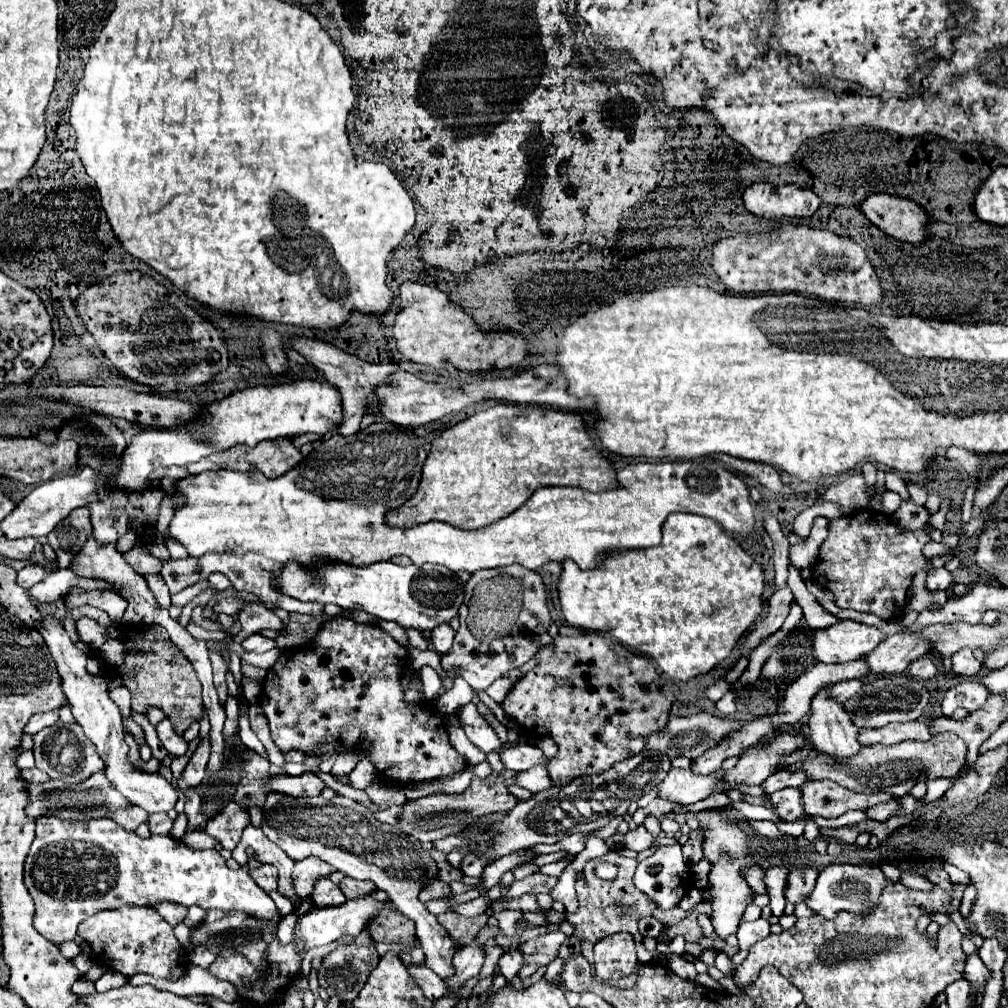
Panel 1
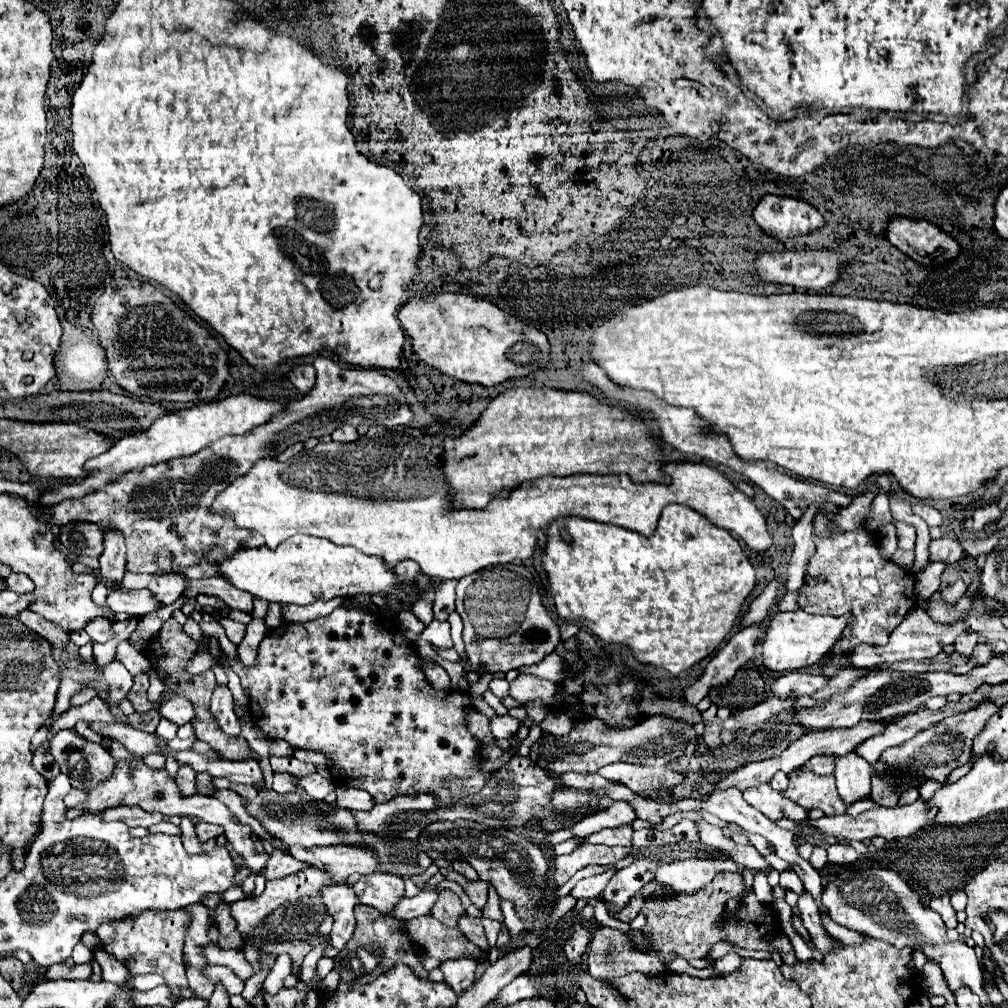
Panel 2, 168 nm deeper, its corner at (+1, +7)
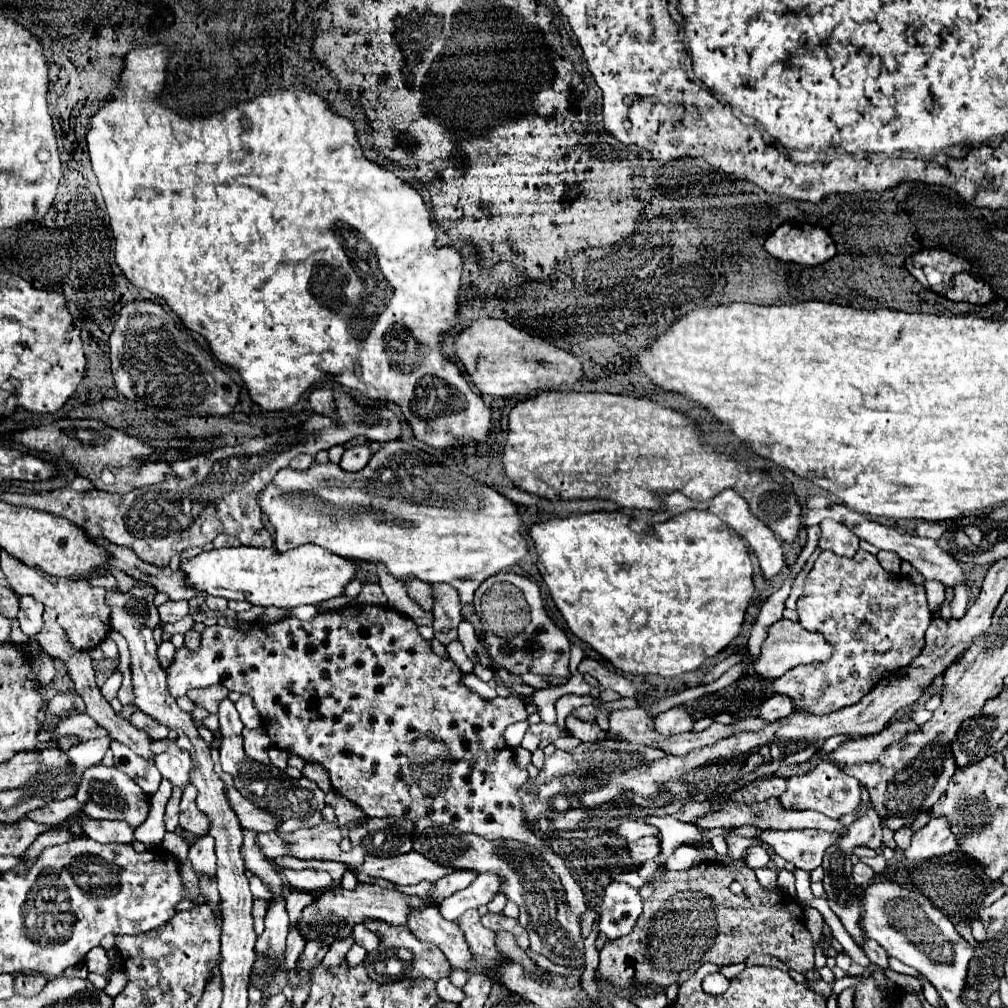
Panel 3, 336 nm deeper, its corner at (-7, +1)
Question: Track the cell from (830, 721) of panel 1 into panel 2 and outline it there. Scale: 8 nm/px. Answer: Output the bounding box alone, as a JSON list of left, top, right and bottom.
[834,752,874,806]

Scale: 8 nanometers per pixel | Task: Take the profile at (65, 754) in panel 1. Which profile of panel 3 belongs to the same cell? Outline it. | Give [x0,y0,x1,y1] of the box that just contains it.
[76,764,148,828]

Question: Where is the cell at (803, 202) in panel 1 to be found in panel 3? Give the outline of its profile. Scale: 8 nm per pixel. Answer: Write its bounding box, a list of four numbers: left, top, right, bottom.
[764,224,836,266]

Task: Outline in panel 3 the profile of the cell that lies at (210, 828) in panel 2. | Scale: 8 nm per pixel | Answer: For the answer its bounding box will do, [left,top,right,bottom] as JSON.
[188,836,216,874]

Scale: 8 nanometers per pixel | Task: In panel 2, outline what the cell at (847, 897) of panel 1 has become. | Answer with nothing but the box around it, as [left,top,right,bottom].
[822,868,980,992]

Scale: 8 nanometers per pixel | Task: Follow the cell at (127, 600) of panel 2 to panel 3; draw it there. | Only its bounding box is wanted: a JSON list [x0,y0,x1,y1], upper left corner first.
[158,600,188,622]

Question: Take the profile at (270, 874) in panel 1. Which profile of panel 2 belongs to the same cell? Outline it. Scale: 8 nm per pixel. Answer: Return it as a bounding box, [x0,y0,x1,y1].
[262,850,310,880]

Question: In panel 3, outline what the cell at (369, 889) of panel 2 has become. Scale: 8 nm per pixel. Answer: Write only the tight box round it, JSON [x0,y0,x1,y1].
[406,906,472,970]

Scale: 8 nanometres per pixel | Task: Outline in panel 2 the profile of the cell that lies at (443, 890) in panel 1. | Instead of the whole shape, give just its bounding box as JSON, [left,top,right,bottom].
[432,890,466,928]

